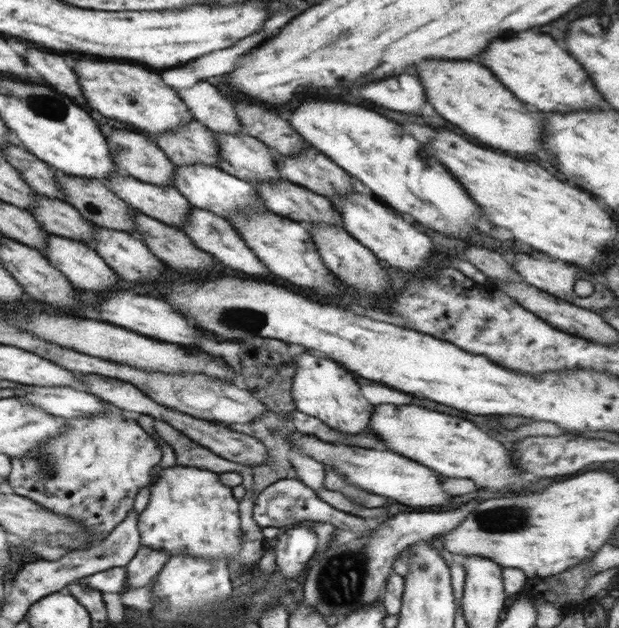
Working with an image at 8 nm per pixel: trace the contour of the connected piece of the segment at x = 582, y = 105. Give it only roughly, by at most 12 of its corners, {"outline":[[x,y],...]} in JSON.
{"outline":[[517,31],[479,61],[539,111],[603,105],[553,37]]}

